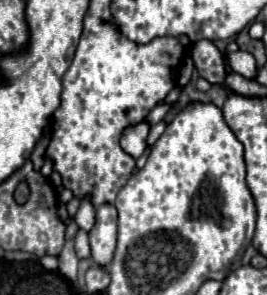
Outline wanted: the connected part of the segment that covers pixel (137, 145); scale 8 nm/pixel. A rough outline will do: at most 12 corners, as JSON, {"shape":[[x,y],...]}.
{"shape":[[148,121],[128,127],[120,139],[122,149],[138,159],[146,149]]}

